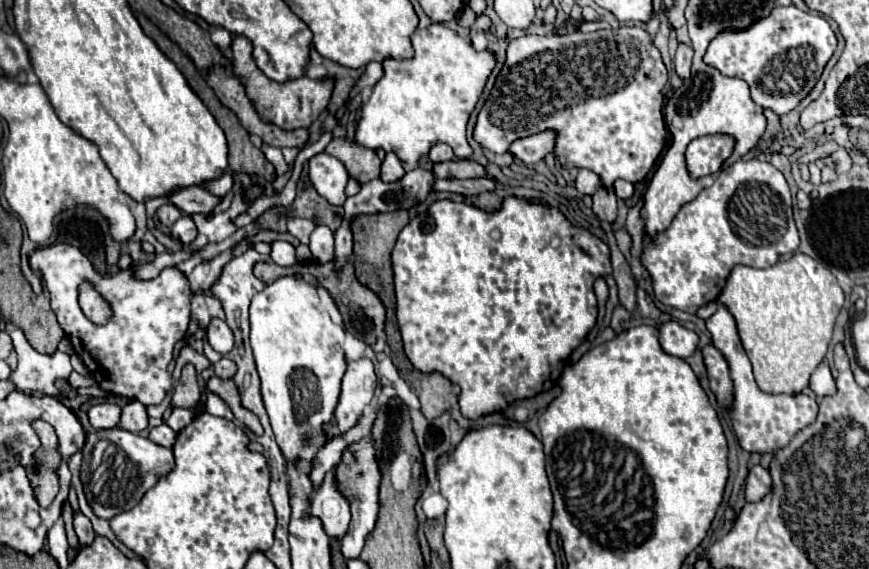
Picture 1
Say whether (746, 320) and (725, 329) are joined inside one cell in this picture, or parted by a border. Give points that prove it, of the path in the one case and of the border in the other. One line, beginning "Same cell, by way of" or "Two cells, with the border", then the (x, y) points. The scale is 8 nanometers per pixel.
Two cells, with the border (718, 299), (723, 304), (726, 304), (728, 311), (734, 316), (744, 351), (746, 351), (746, 355), (748, 355), (748, 359), (751, 362)

